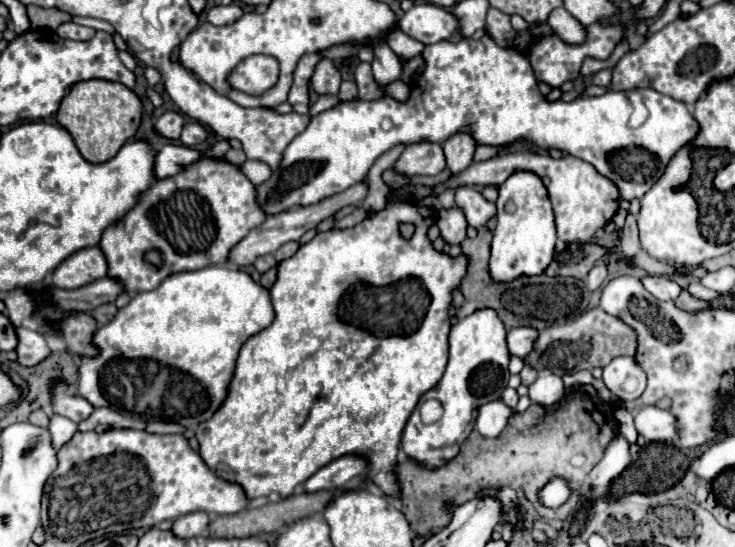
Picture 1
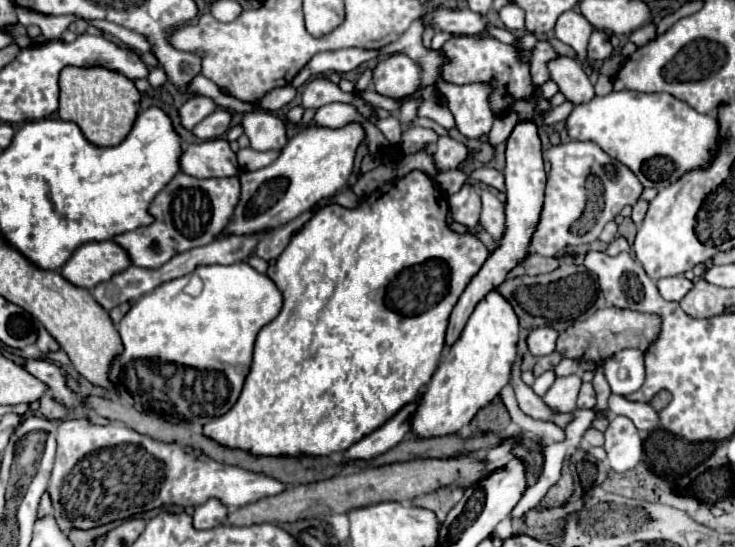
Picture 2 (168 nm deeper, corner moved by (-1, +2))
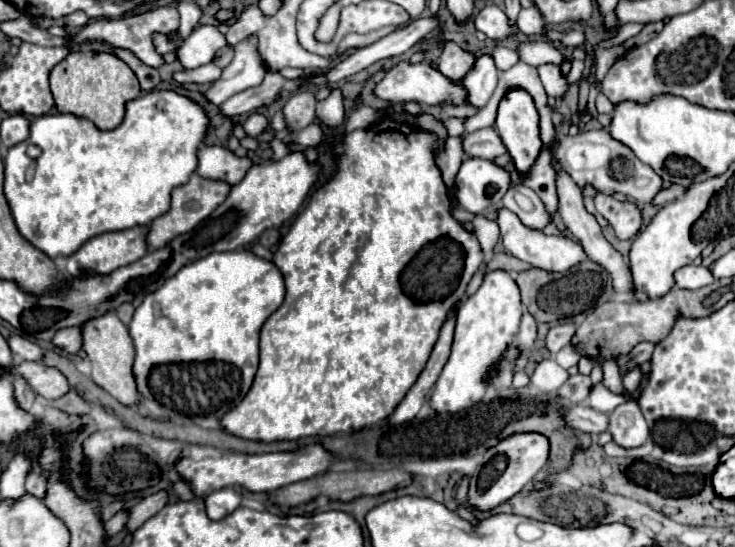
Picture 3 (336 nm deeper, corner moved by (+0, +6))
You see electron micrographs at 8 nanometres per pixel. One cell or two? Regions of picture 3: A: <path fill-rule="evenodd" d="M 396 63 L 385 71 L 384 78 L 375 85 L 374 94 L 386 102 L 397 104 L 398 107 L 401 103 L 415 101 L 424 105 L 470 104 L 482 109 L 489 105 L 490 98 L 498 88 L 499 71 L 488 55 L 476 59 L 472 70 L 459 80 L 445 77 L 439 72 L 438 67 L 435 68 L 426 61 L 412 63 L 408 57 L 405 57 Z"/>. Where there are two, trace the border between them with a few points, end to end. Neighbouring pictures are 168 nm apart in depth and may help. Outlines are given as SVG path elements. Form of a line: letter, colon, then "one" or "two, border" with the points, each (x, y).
A: two, border (452, 79), (453, 82), (463, 88), (465, 92), (464, 103)

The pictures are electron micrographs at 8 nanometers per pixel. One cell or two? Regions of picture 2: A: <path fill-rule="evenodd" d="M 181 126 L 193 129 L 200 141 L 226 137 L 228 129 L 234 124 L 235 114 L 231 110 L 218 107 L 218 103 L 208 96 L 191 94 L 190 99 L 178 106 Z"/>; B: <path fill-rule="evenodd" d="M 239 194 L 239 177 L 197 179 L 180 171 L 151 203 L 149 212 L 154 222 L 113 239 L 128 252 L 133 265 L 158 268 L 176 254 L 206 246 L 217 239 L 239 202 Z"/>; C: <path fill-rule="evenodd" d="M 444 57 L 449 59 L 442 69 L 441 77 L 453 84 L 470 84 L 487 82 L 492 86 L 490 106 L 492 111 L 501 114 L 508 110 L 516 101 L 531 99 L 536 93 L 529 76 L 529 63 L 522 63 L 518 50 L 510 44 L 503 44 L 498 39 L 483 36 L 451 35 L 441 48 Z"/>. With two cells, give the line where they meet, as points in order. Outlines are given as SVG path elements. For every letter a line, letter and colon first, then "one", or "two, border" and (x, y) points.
A: two, border (219, 107), (206, 115), (193, 129)
B: one
C: one

